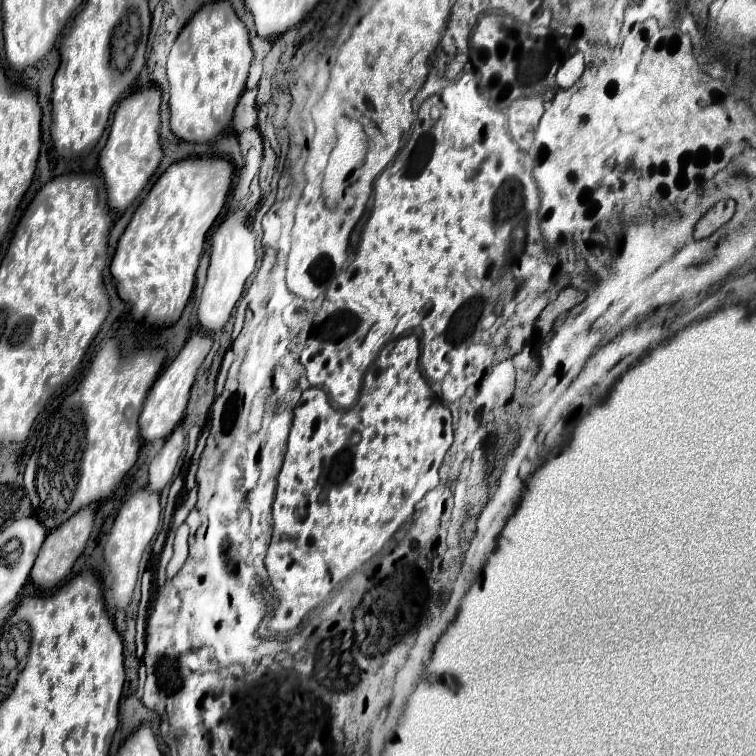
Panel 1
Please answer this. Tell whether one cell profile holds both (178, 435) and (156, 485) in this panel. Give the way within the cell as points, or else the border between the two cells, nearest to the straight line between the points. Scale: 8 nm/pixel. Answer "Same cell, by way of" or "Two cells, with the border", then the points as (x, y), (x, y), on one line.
Same cell, by way of (164, 460)

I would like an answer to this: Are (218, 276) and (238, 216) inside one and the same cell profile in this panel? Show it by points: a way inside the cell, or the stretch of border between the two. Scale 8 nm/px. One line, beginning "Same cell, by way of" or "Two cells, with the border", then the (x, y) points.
Same cell, by way of (232, 244)

